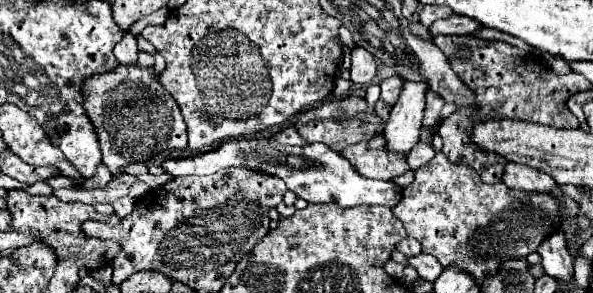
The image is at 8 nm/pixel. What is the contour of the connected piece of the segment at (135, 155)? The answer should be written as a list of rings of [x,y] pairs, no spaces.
[[[119,65],[117,71],[109,71],[109,75],[93,75],[93,79],[87,79],[85,91],[85,109],[97,127],[103,163],[113,177],[117,177],[119,169],[127,163],[147,161],[165,149],[187,147],[187,125],[179,105],[159,85],[153,69]]]

